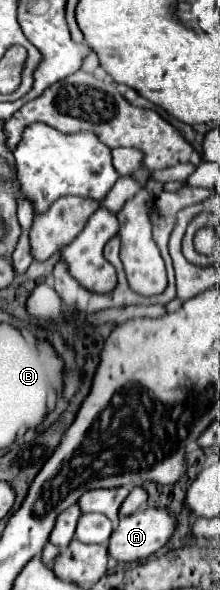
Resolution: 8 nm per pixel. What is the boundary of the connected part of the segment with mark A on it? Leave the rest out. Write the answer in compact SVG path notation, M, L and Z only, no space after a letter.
M138 510L120 518L108 540L108 556L118 562L136 562L160 550L174 530L174 518L166 510Z

